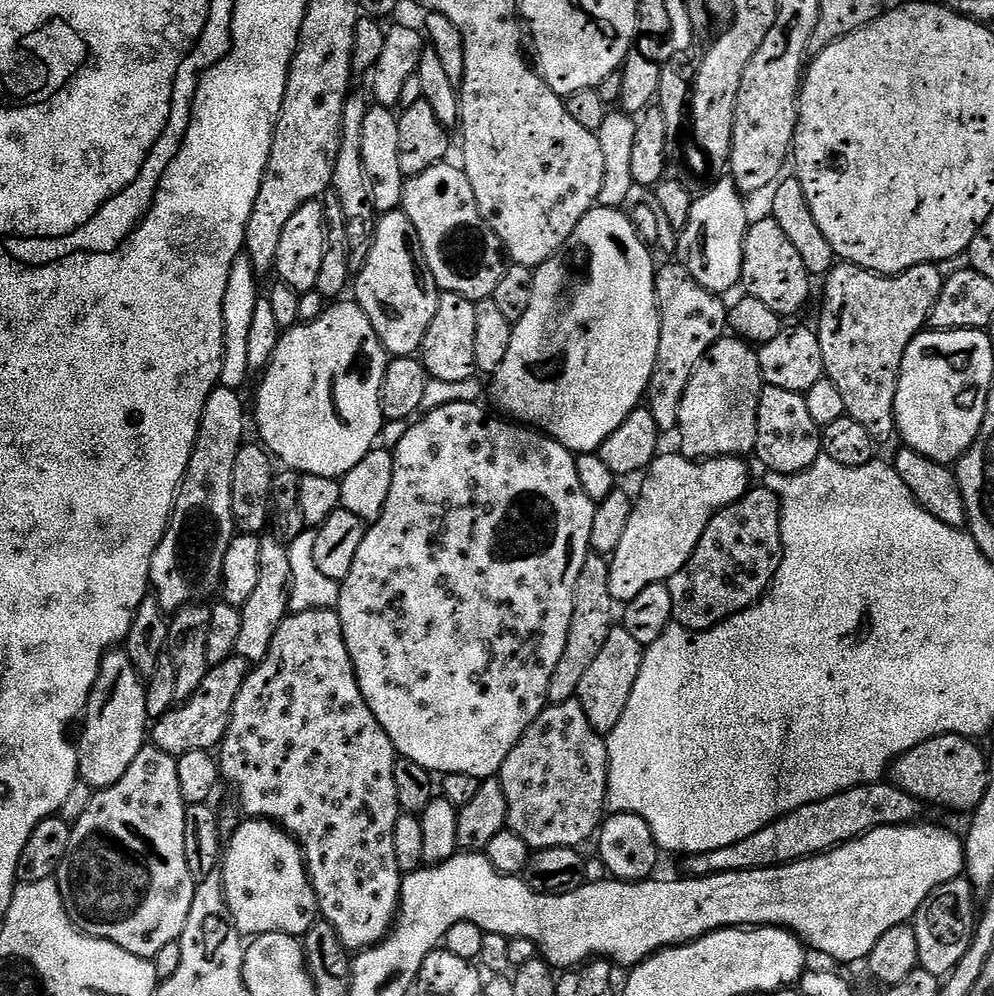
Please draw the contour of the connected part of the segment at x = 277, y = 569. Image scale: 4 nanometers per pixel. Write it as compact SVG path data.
M275 534L260 536L262 546L260 572L258 573L258 586L250 597L250 602L240 609L242 614L242 634L238 634L236 655L241 656L249 665L260 664L266 654L270 654L270 642L274 642L274 634L278 634L278 626L288 615L288 599L292 589L290 578L290 554L288 544Z

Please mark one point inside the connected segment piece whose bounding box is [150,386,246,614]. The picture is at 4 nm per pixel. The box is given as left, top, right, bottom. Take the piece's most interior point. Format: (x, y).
(188, 563)

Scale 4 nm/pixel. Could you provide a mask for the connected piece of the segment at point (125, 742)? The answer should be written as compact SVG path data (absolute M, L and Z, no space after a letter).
M109 650L100 663L100 673L88 696L84 729L76 748L79 779L94 790L109 788L130 770L130 762L138 758L150 736L150 721L146 714L146 684L123 650Z

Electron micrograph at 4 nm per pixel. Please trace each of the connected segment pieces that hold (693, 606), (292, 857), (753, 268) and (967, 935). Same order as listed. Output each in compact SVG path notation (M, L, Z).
M767 486L753 487L738 502L717 512L710 526L706 526L706 534L702 534L686 566L667 580L670 602L674 602L673 621L697 633L744 612L772 587L783 550L780 537L780 499Z
M248 818L239 824L227 841L222 875L232 923L241 937L253 938L276 931L302 938L318 919L304 852L280 825L270 820Z
M771 218L753 219L748 226L746 242L742 246L742 274L740 284L749 296L758 298L762 306L770 306L774 314L782 318L796 316L808 304L812 296L813 277L808 275L797 248L790 243L782 226Z
M967 878L951 880L938 886L916 911L914 927L918 934L919 967L944 978L954 971L962 954L972 945L978 919L978 896Z

